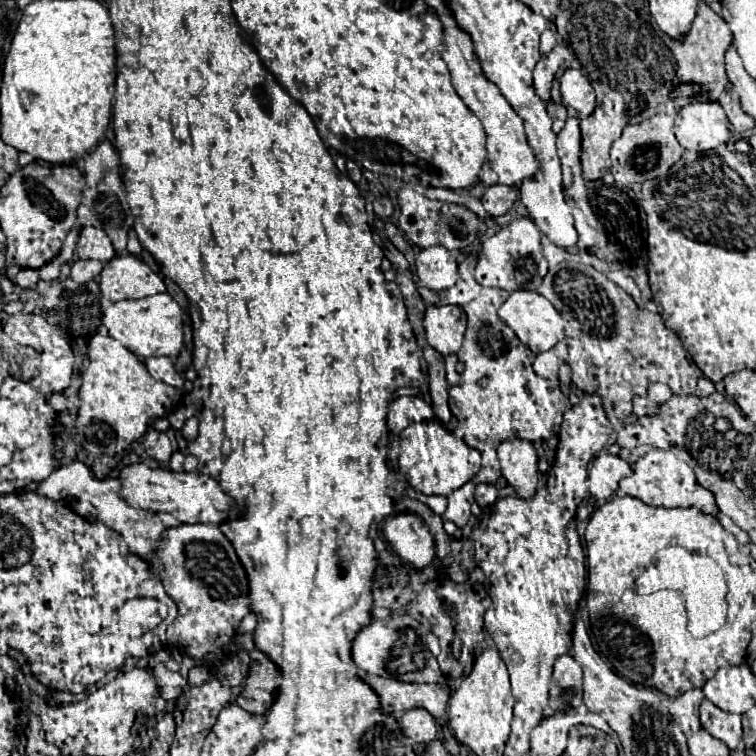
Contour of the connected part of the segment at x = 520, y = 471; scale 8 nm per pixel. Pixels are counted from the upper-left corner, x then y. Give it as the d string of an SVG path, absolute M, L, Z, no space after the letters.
M509 438L497 446L497 460L505 480L519 496L529 498L538 483L538 456L535 446L521 438Z

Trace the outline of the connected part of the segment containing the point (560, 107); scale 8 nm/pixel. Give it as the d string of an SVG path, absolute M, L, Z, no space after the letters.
M547 102L547 112L551 118L559 118L565 120L567 116L567 106L563 102Z

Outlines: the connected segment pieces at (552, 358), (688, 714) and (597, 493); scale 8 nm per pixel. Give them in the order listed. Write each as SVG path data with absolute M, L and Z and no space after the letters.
M553 350L537 354L537 358L535 358L535 362L533 362L533 370L535 370L535 374L541 376L541 378L553 380L553 382L557 380L559 366L561 366L561 360L555 356Z
M687 690L683 692L679 698L673 700L673 704L669 706L669 712L673 716L673 720L677 722L677 728L689 736L701 730L699 724L699 704L703 700L703 692L701 690Z
M609 452L599 454L589 464L587 488L596 499L609 499L617 492L617 484L631 472L631 466L621 456L611 456Z

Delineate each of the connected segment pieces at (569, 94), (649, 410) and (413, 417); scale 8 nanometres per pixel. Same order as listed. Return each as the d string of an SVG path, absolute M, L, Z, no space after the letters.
M573 62L561 76L561 94L563 102L573 108L579 116L589 116L597 108L595 94L591 90L589 80L583 76L581 66Z
M635 396L635 398L633 398L633 414L635 414L635 416L657 414L657 406L655 406L647 396Z
M399 396L389 410L387 428L391 434L399 434L409 424L431 420L431 418L433 418L433 410L429 404L425 404L415 396Z

